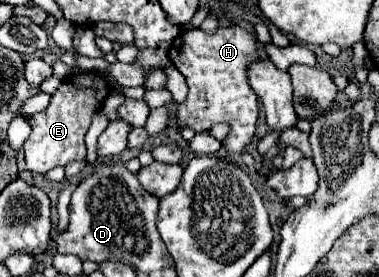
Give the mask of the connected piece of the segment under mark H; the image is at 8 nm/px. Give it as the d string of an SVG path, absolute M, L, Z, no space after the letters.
M241 26L219 28L215 34L203 30L185 30L169 48L169 56L175 68L187 78L189 96L179 104L179 126L191 126L195 132L211 128L217 122L231 124L231 132L223 146L229 152L243 152L255 134L255 122L259 114L257 94L249 84L249 66L259 60L257 34Z

